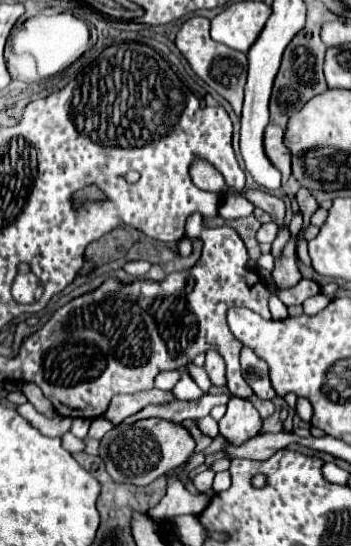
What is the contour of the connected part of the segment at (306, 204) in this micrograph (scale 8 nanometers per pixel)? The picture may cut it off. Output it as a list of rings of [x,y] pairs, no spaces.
[[[301,188],[296,195],[296,200],[299,205],[300,211],[303,213],[303,225],[302,229],[306,229],[306,227],[310,224],[311,215],[318,208],[318,204],[311,194],[310,191],[306,188]]]

